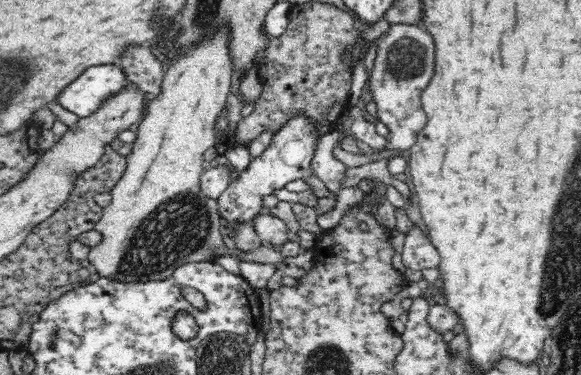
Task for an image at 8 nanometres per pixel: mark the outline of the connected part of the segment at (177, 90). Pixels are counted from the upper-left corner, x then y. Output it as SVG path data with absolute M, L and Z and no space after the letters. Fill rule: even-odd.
M229 27L219 29L212 39L205 39L169 67L161 82L161 92L145 102L143 118L136 137L125 155L125 173L109 192L111 203L102 208L102 216L93 229L102 235L101 243L90 248L87 259L100 277L119 282L149 282L169 278L178 266L203 262L211 254L231 254L223 237L217 202L202 194L200 177L205 168L203 153L216 146L220 130L216 122L225 110L225 99L231 90L233 65L229 57Z

